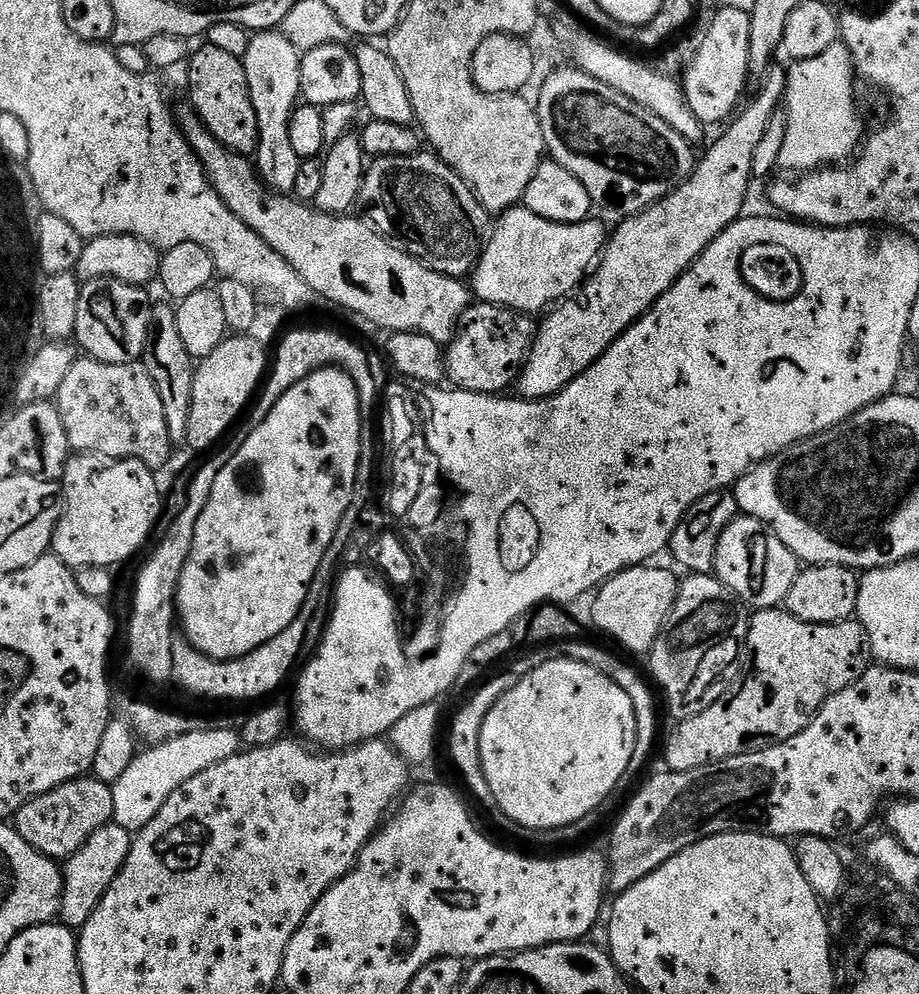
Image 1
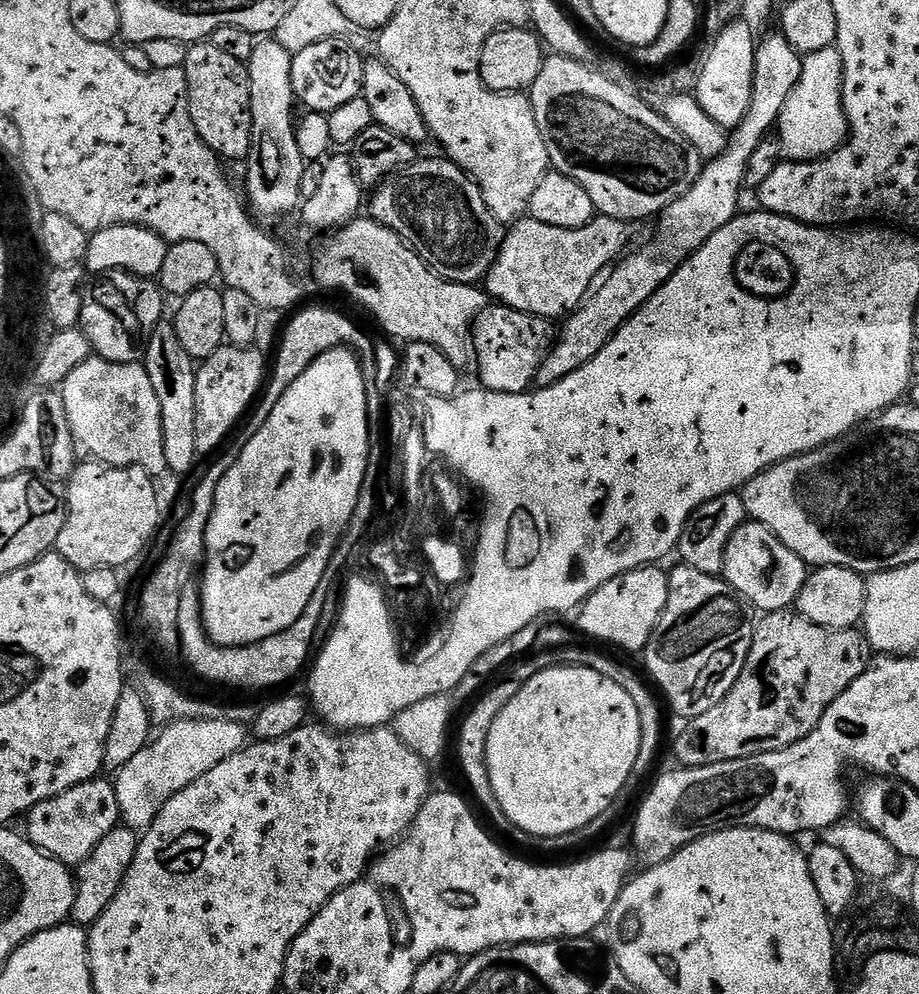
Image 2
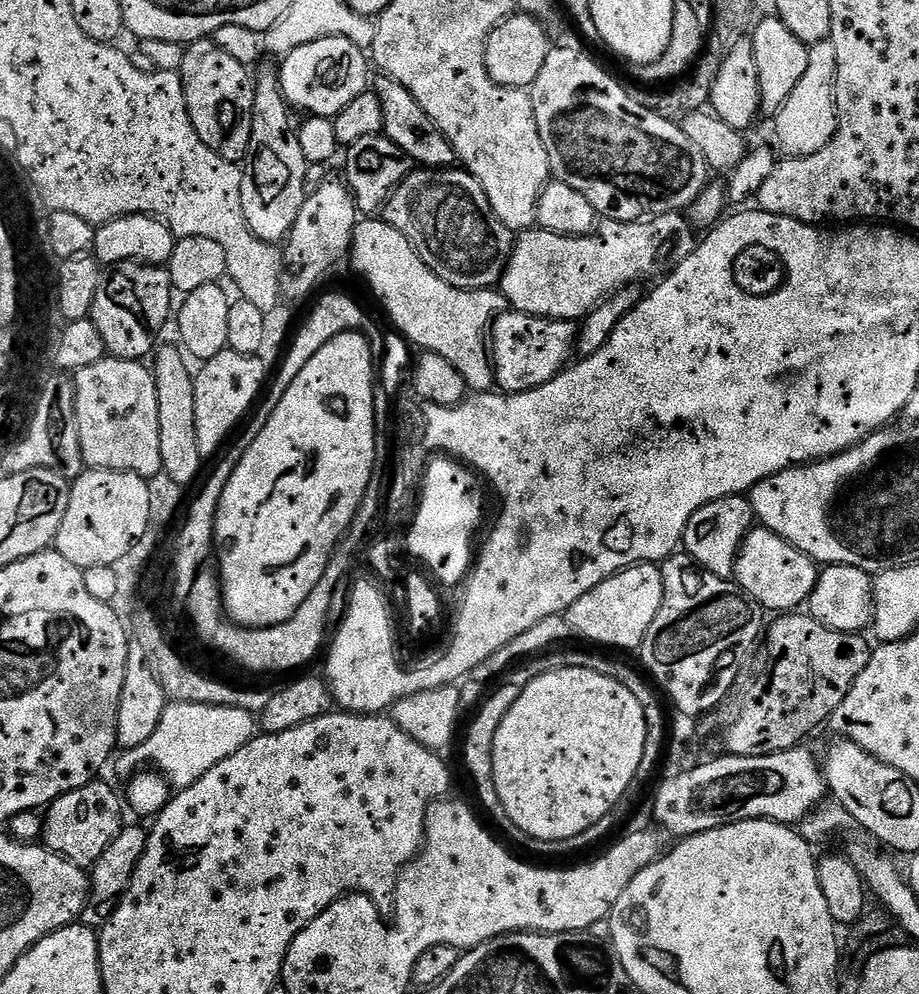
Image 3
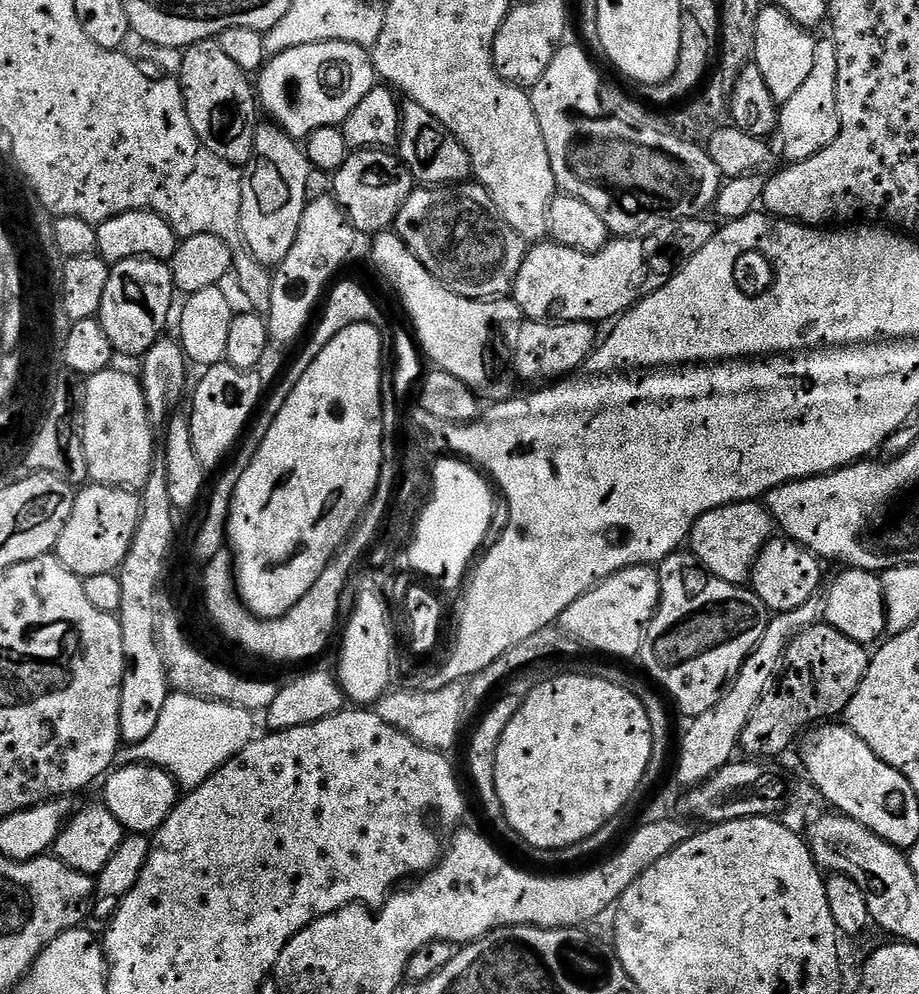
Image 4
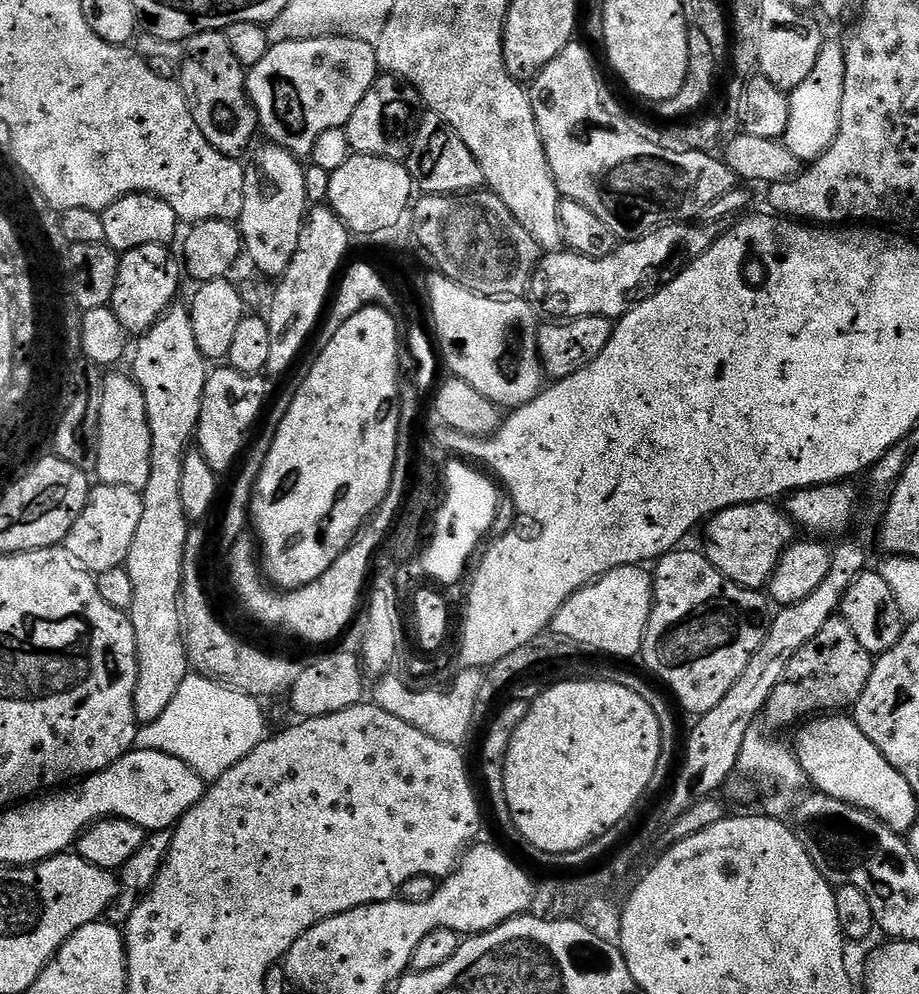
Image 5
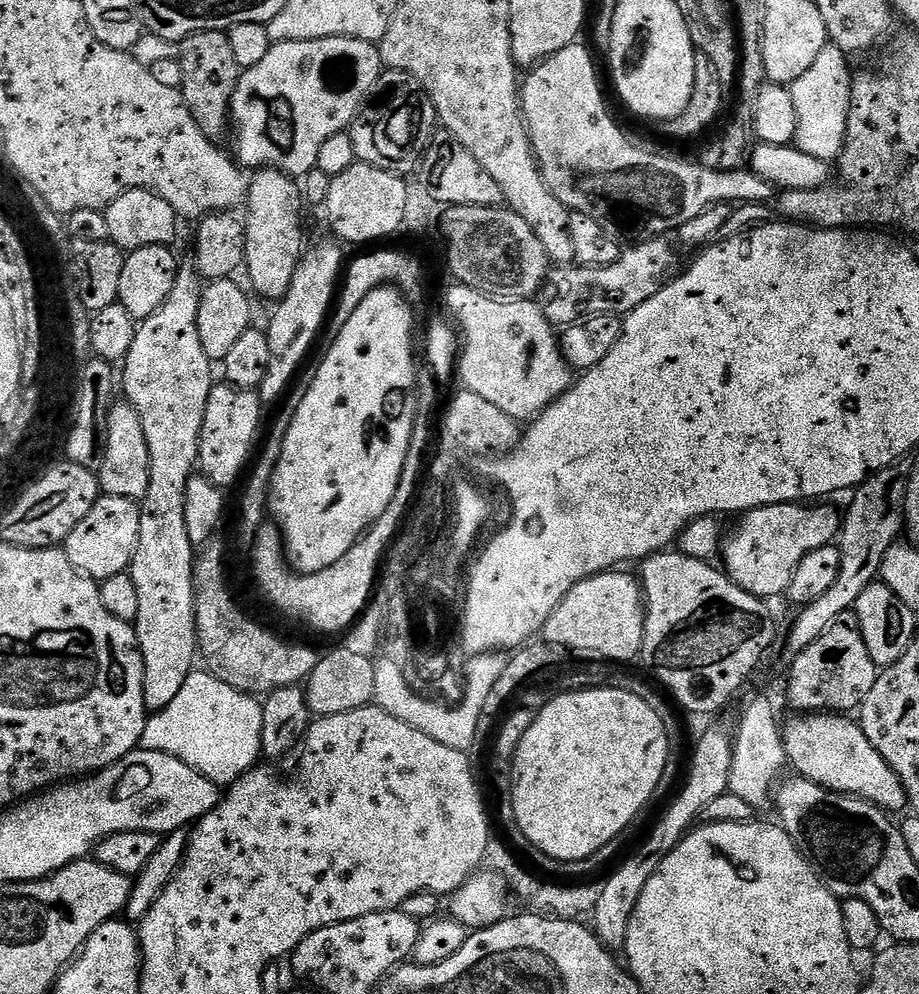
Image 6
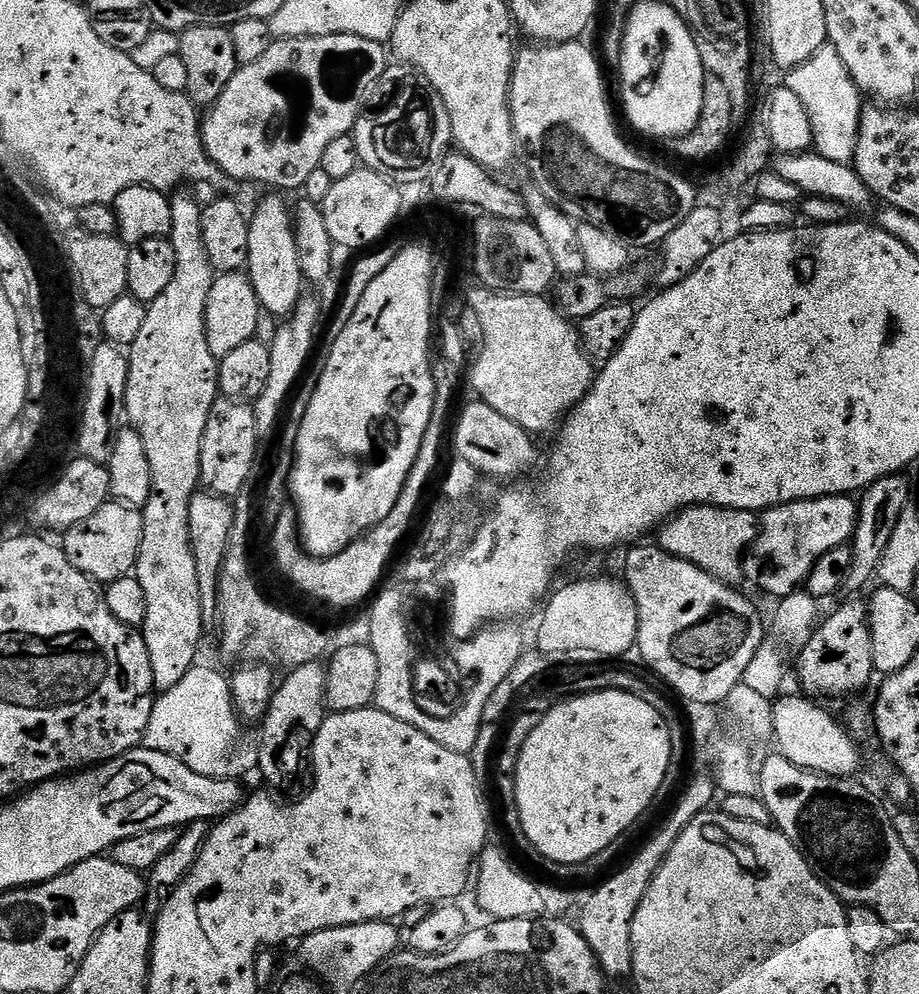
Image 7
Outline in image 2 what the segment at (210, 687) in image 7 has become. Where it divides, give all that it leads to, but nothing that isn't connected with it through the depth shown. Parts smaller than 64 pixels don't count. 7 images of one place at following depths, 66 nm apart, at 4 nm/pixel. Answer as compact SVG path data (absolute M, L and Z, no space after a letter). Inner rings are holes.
M175 720L161 732L164 733L160 737L157 735L142 750L138 750L138 754L134 754L134 758L130 758L130 762L126 762L126 766L122 766L115 773L114 783L118 794L120 818L127 827L133 830L149 828L156 815L162 810L162 806L170 798L174 798L174 794L186 790L186 786L190 786L190 782L202 778L202 774L206 774L206 770L214 770L214 766L218 766L218 762L226 762L226 758L230 758L230 754L239 752L246 744L246 739L244 740L245 725L233 720Z

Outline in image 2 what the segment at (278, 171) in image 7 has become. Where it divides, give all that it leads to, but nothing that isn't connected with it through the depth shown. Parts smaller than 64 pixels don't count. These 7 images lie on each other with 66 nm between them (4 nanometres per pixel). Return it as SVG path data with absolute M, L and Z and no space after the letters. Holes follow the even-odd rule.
M338 40L318 42L314 46L306 46L306 50L295 53L292 57L292 88L296 91L297 101L310 112L333 112L338 106L346 106L354 97L361 95L363 86L364 63L361 53L347 43Z

